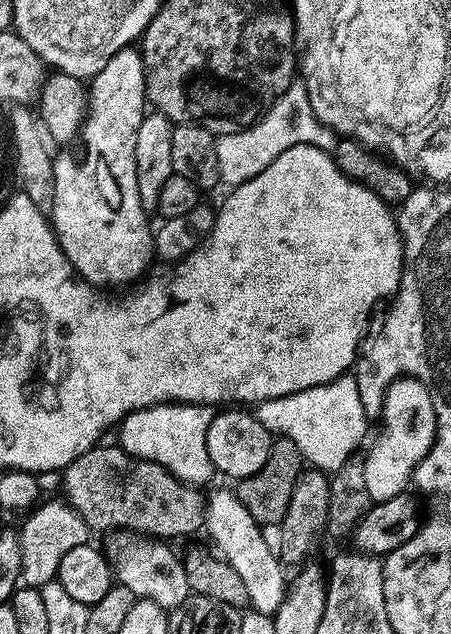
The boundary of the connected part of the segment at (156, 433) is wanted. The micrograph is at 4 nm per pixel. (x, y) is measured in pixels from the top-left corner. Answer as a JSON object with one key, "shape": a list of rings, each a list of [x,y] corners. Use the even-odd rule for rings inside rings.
{"shape":[[[161,402],[158,406],[149,406],[143,410],[133,410],[127,414],[120,423],[120,429],[117,431],[117,441],[122,449],[127,450],[132,456],[152,460],[160,464],[172,476],[176,476],[182,482],[187,482],[189,486],[199,488],[205,487],[205,482],[210,477],[215,477],[216,471],[212,460],[208,456],[208,424],[212,424],[215,411],[209,406],[191,406],[189,402]]]}

